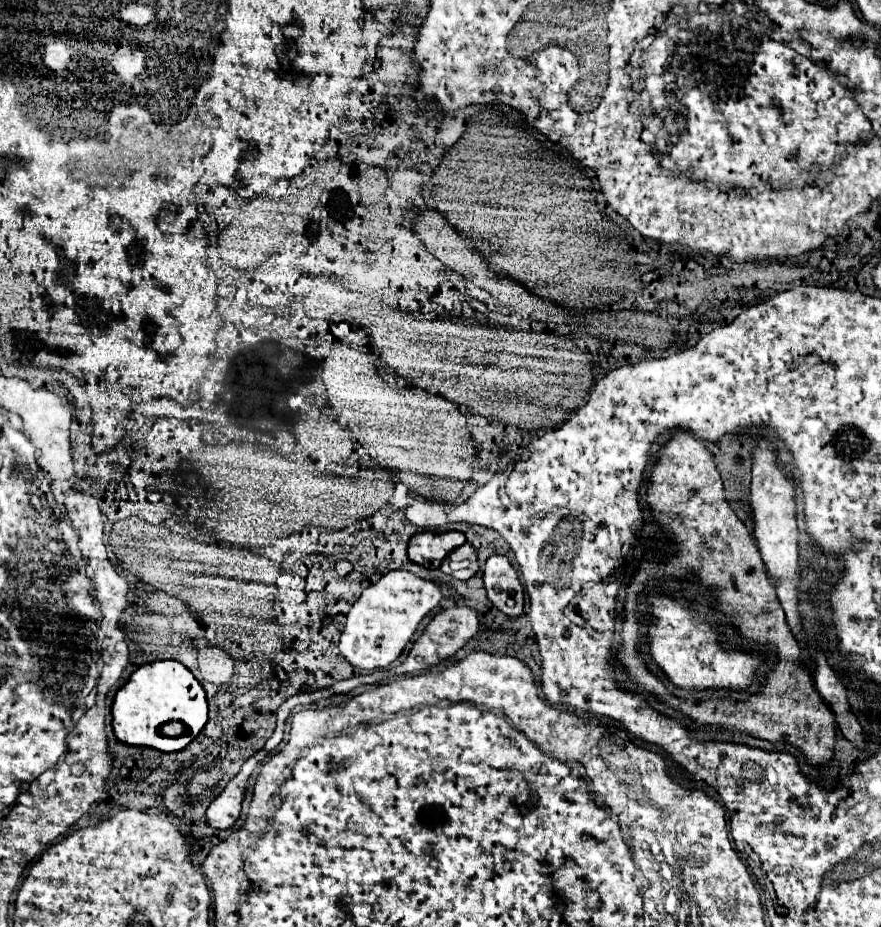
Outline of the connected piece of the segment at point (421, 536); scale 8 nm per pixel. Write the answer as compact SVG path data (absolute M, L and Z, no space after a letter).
M419 531L409 541L409 559L427 569L435 569L441 565L441 561L451 549L463 543L465 535L461 531L445 531L445 533Z

